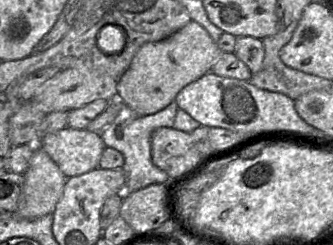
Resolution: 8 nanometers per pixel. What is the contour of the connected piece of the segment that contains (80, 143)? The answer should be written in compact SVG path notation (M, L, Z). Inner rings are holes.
M69 126L44 135L35 145L52 158L67 178L98 168L106 148L99 132Z

